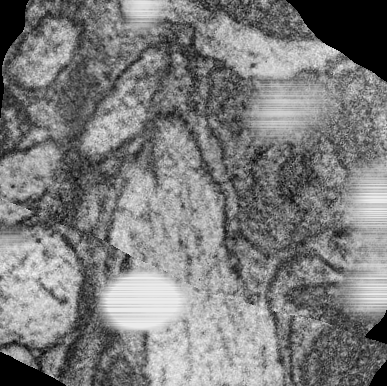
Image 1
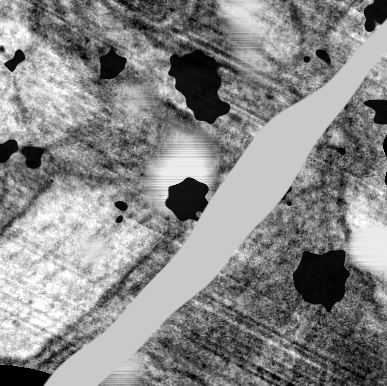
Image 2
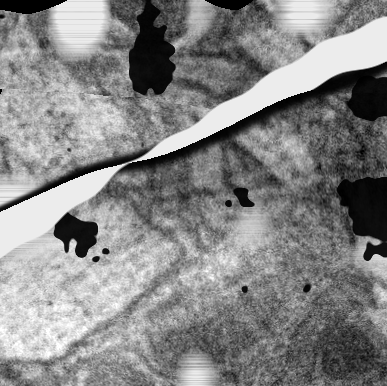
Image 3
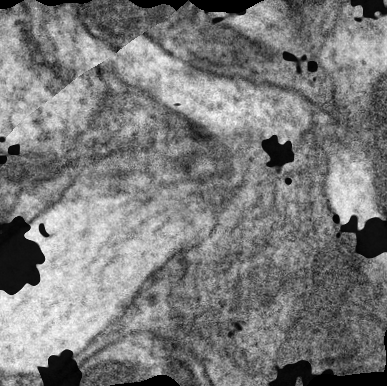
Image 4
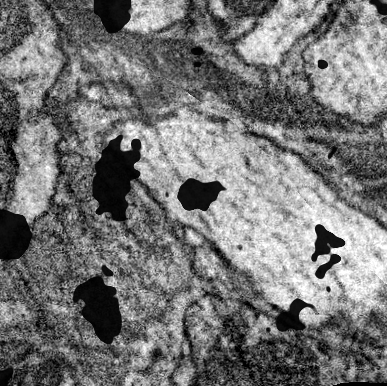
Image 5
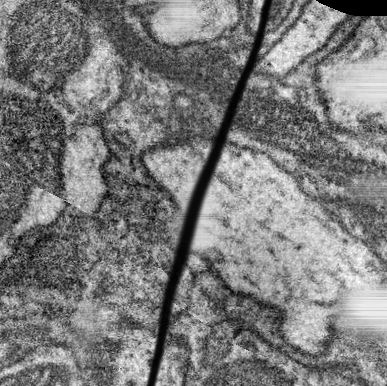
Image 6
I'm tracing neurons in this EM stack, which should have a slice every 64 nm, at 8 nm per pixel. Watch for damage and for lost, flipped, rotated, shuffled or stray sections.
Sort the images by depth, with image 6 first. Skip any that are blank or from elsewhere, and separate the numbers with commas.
6, 5, 1, 4, 2, 3

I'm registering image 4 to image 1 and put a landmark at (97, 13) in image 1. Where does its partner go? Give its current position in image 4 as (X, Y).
(302, 30)

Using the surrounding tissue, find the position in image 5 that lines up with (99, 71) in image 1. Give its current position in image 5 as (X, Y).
(116, 57)

